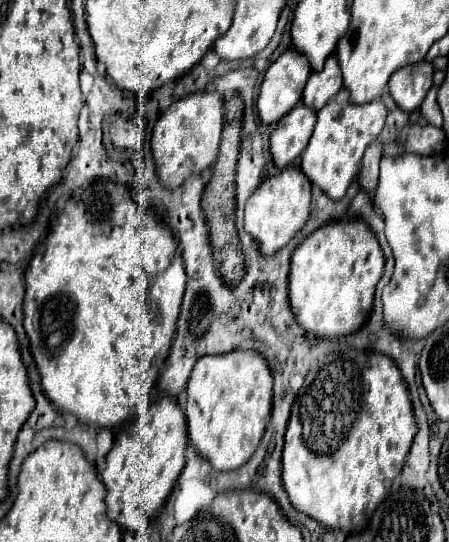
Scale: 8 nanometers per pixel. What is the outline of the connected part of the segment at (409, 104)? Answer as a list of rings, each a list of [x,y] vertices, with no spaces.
[[[429,61],[397,69],[397,73],[393,73],[393,77],[389,79],[391,97],[407,113],[419,109],[431,85],[433,85],[433,65]]]

